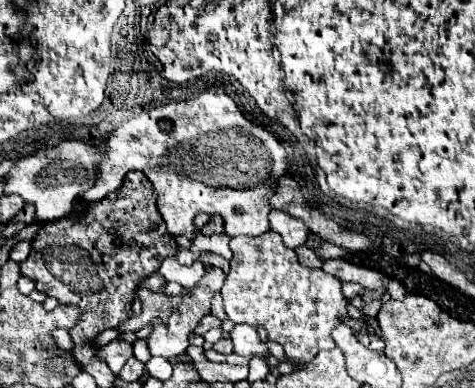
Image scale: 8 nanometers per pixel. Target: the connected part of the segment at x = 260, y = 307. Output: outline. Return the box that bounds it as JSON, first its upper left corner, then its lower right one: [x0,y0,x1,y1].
[221,232,349,368]

